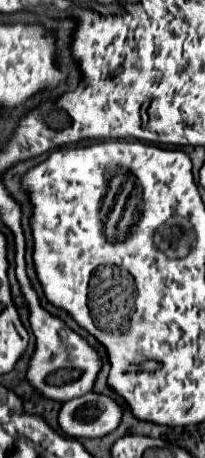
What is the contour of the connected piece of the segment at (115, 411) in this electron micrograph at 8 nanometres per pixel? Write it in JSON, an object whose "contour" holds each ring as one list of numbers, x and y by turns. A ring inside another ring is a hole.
{"contour":[[92,391,78,399,66,401,62,405,58,421,62,431,74,439,104,437,120,425,122,415,122,405,118,405,108,395]]}

